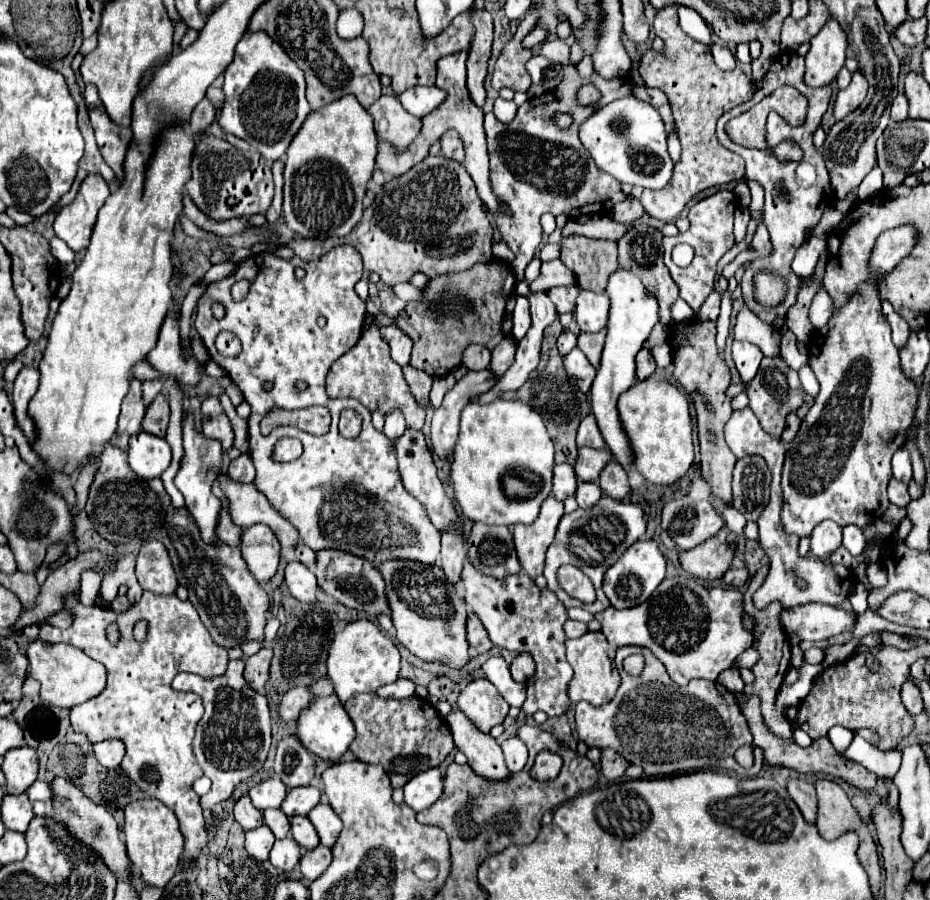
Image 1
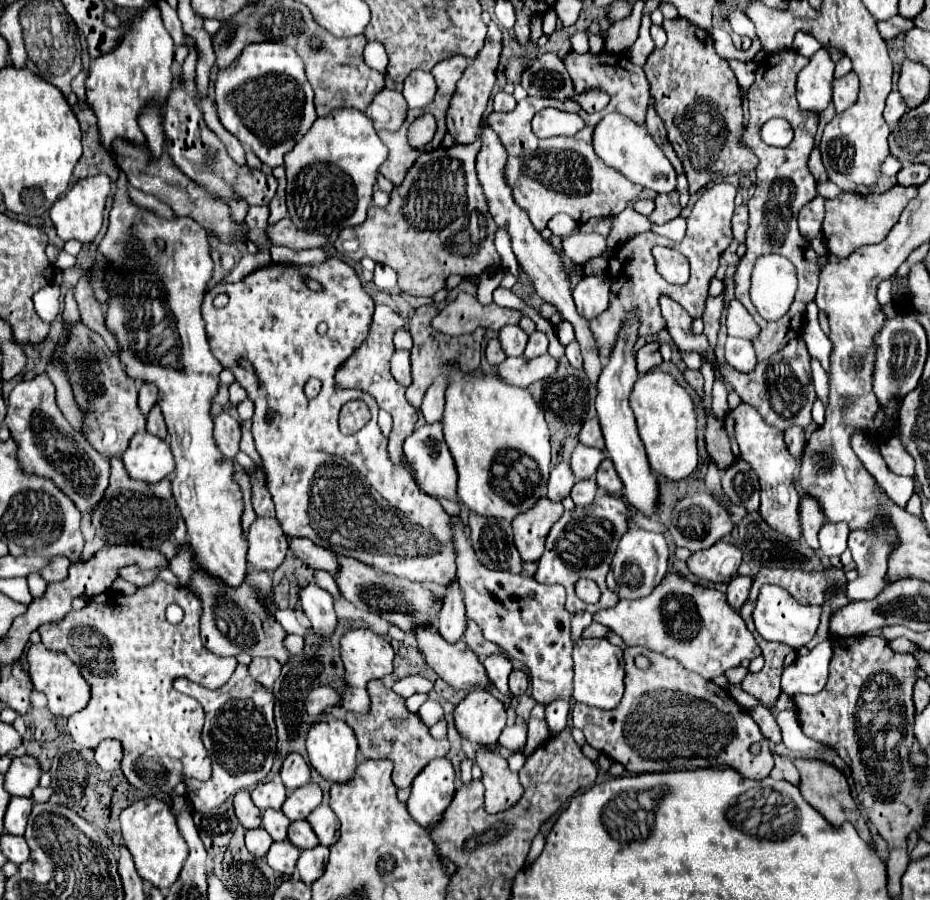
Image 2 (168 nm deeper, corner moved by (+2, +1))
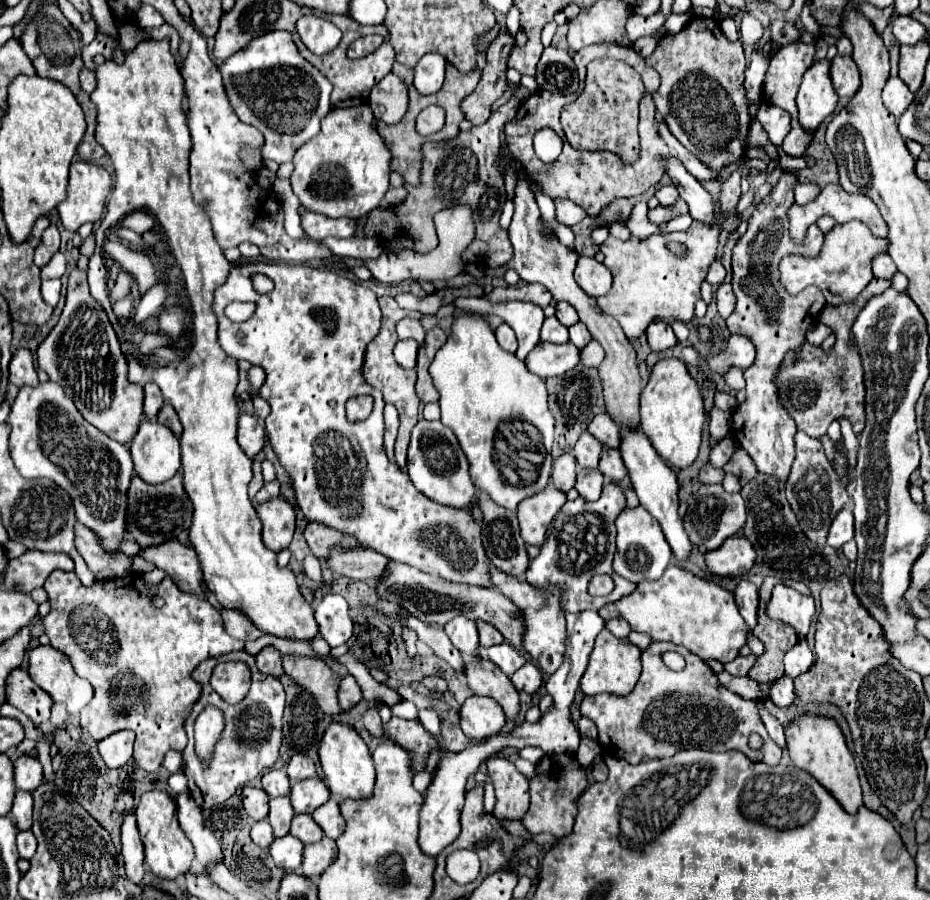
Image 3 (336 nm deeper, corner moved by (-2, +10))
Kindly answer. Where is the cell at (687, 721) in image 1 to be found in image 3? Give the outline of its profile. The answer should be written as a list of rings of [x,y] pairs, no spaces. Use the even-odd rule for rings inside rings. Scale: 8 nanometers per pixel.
[[[652,642],[646,650],[642,650],[640,660],[642,674],[628,696],[584,696],[580,704],[580,714],[596,724],[598,742],[608,754],[630,764],[638,764],[642,760],[668,758],[676,752],[698,748],[708,752],[740,750],[752,762],[764,762],[768,766],[776,766],[780,762],[782,750],[768,738],[756,702],[744,700],[724,688],[702,658],[698,658],[684,646],[670,642]],[[666,650],[680,652],[686,660],[686,668],[680,672],[668,670],[660,660],[660,652]],[[666,678],[682,678],[682,684]],[[620,730],[624,736],[634,738],[636,744],[620,744]],[[752,732],[758,732],[764,738],[764,746],[758,752],[748,748],[748,736]]]

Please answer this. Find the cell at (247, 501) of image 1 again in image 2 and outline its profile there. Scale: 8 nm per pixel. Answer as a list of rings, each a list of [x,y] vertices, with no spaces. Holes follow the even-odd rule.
[[[302,537],[290,539],[290,551],[300,561],[304,561],[308,567],[312,567],[316,571],[328,571],[330,575],[336,575],[336,571],[340,569],[340,563],[338,563],[338,557],[334,551],[328,551],[308,539],[302,539]]]

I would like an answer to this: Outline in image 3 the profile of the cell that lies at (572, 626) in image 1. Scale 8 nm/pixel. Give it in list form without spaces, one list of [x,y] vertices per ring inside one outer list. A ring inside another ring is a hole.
[[[614,618],[614,620],[606,620],[606,630],[610,630],[614,636],[618,638],[626,638],[630,634],[630,626],[628,622],[624,622],[622,618]]]

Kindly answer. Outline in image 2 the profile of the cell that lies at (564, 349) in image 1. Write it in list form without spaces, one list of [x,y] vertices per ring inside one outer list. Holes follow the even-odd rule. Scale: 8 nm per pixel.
[[[562,319],[558,325],[554,325],[554,331],[556,331],[556,337],[560,339],[562,345],[568,345],[568,343],[574,341],[574,329],[572,329],[572,325],[568,321]]]

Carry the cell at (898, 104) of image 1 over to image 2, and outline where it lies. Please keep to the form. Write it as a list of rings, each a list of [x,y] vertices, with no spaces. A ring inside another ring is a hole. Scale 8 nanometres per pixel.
[[[894,87],[894,89],[892,89],[892,93],[890,93],[890,95],[888,95],[888,99],[886,99],[884,119],[888,121],[888,125],[890,125],[890,127],[896,127],[896,123],[900,121],[900,117],[902,117],[906,111],[908,111],[908,107],[906,107],[906,103],[902,101],[902,97],[900,97],[898,89]]]

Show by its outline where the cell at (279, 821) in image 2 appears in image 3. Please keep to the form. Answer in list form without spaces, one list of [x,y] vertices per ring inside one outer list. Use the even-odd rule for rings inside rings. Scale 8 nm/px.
[[[272,798],[270,800],[270,812],[268,812],[268,822],[274,828],[274,836],[282,838],[290,830],[290,822],[294,818],[294,810],[290,806],[290,798]]]

